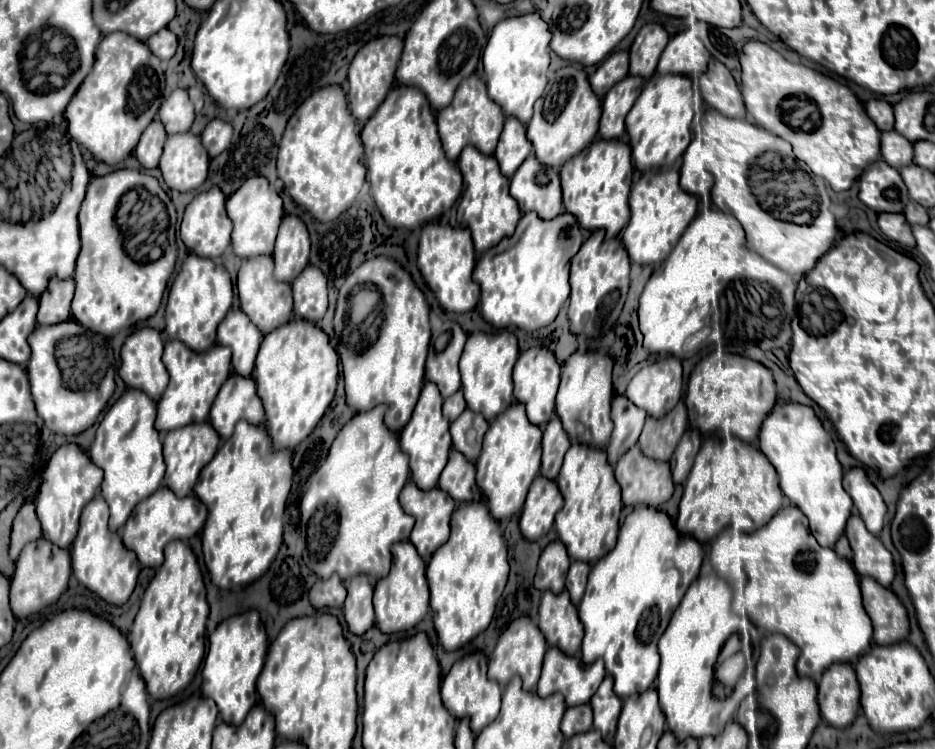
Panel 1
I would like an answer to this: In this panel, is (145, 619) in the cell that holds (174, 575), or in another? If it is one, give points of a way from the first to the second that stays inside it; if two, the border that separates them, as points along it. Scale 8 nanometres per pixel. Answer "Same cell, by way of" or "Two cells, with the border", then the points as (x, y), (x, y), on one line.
Same cell, by way of (160, 597)

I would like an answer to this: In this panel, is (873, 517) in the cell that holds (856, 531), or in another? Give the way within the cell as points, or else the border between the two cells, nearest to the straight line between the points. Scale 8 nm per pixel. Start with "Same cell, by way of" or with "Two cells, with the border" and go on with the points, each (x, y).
Two cells, with the border (854, 512), (860, 515), (868, 532), (879, 537)

